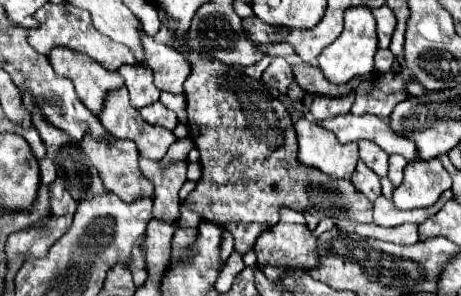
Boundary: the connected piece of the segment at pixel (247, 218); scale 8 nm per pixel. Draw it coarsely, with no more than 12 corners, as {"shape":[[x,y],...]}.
{"shape":[[188,49],[184,203],[250,251],[282,207],[372,221],[262,81]]}

